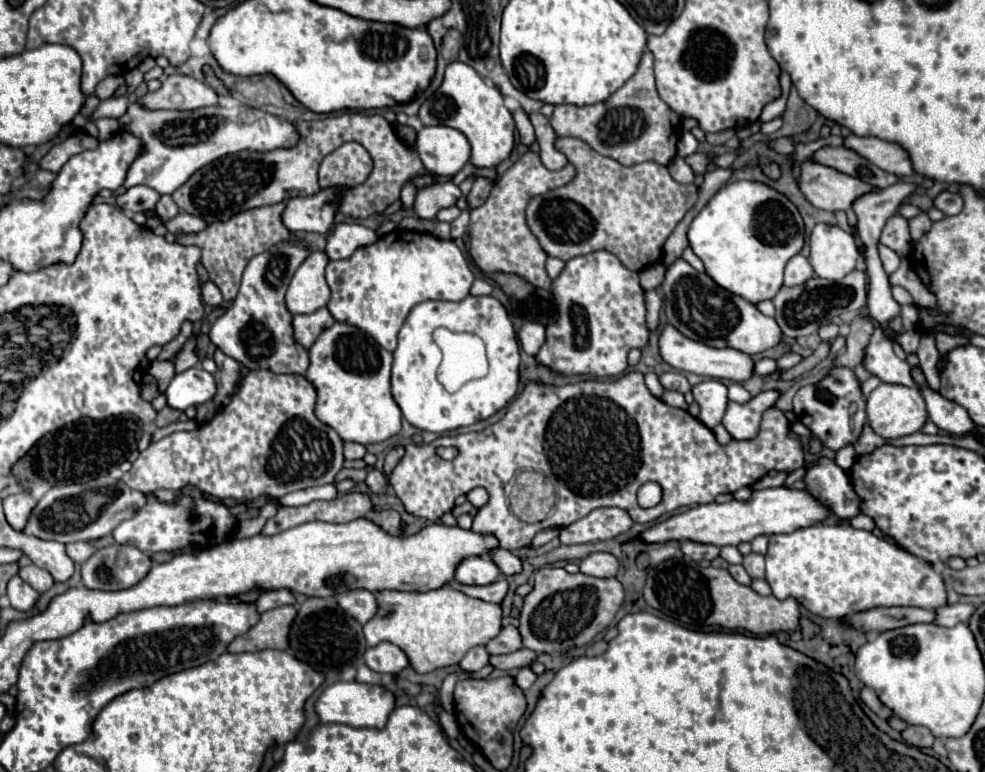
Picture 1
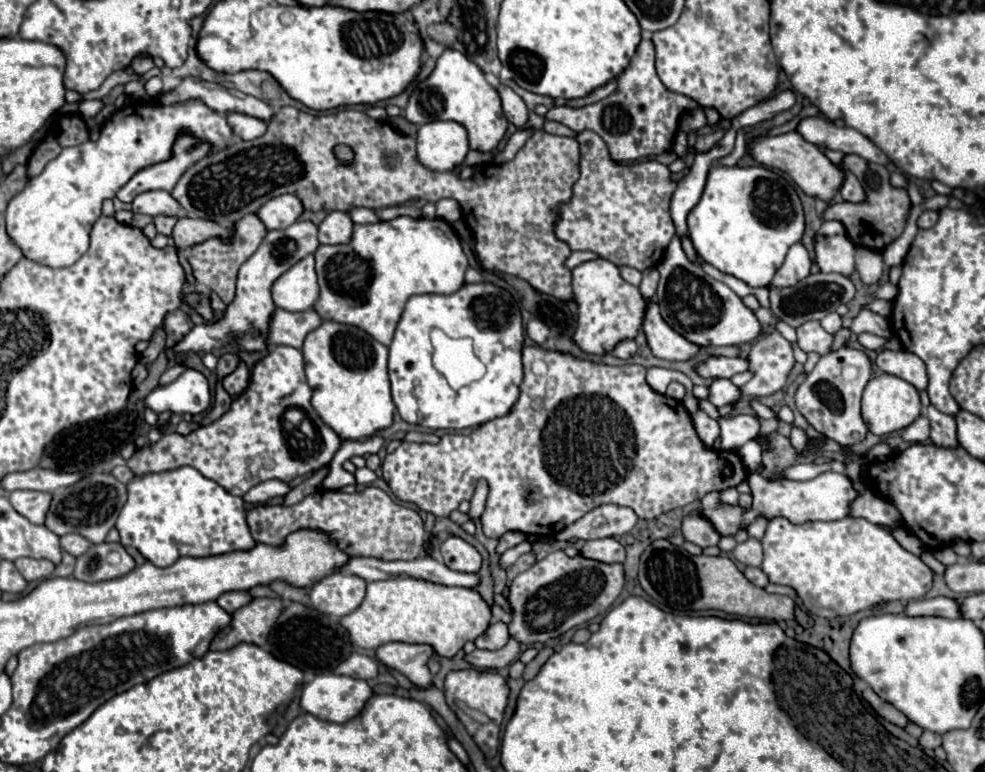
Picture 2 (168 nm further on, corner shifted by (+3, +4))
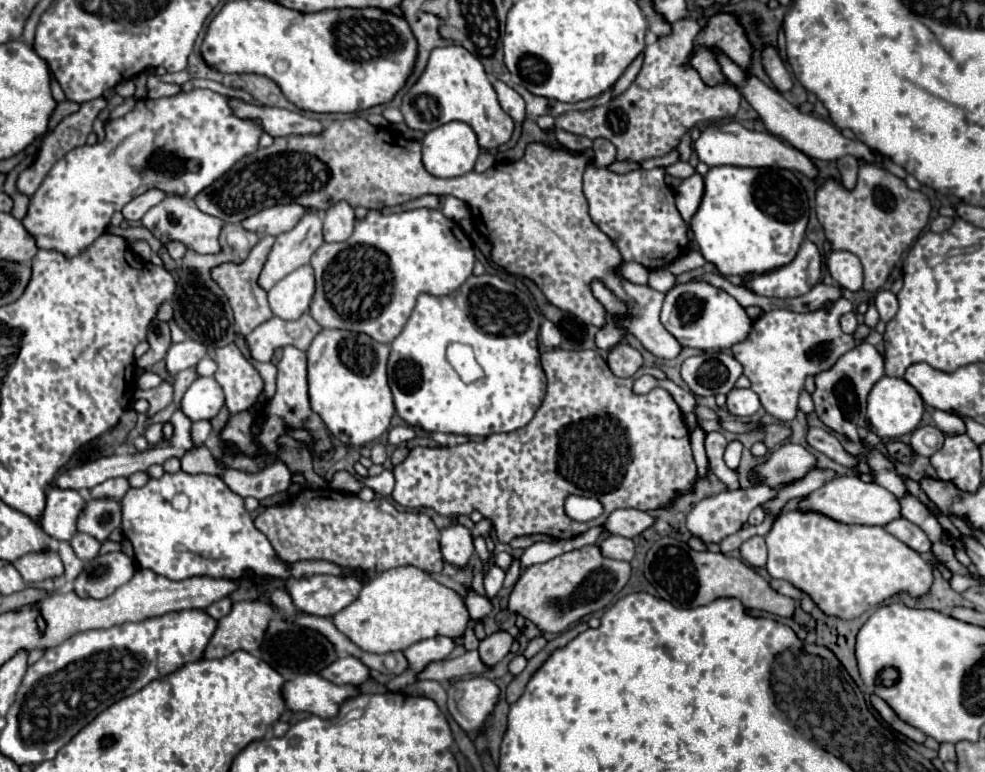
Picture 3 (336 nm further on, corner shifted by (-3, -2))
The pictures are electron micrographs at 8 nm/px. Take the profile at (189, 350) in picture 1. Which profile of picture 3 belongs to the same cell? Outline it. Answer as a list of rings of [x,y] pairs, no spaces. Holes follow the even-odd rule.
[[[161,382],[157,388],[151,388],[151,390],[137,390],[135,392],[135,398],[145,398],[151,408],[149,408],[149,416],[153,416],[155,412],[163,410],[171,400],[173,400],[173,386],[169,382]]]

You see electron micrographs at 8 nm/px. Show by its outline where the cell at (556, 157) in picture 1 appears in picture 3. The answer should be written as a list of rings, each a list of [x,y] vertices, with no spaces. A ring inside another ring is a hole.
[[[555,130],[555,138],[569,150],[585,150],[585,148],[591,148],[591,140],[589,138],[583,138],[583,136],[577,136],[577,134],[571,134],[571,132],[565,132],[565,130]]]

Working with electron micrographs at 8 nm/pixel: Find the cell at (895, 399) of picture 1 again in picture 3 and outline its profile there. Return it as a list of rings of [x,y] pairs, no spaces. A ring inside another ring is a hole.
[[[883,376],[871,390],[869,402],[867,402],[867,418],[869,418],[869,428],[879,436],[879,438],[899,438],[909,432],[913,432],[923,416],[925,404],[919,398],[919,392],[907,384],[903,378],[895,376]]]

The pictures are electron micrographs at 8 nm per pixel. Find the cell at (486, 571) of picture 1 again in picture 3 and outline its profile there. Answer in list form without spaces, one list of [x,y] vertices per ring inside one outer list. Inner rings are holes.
[[[453,524],[441,532],[441,554],[445,562],[463,568],[467,566],[473,552],[473,536],[461,524]]]

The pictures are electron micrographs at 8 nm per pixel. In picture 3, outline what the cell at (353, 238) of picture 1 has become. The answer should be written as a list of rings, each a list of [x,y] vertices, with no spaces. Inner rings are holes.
[[[339,202],[323,214],[325,242],[345,242],[353,234],[353,226],[355,226],[355,216],[353,208],[347,202]]]

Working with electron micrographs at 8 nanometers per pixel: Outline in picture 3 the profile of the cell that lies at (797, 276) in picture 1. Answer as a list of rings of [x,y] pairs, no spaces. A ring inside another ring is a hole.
[[[805,240],[793,262],[769,274],[749,276],[747,282],[749,288],[761,296],[793,298],[805,294],[821,280],[821,266],[823,262],[819,248],[813,242]]]

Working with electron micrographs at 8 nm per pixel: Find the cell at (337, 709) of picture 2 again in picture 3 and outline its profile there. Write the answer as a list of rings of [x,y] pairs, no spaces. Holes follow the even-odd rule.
[[[299,674],[283,686],[283,698],[293,712],[319,714],[319,718],[331,718],[347,698],[359,694],[357,686],[337,686],[317,674]]]

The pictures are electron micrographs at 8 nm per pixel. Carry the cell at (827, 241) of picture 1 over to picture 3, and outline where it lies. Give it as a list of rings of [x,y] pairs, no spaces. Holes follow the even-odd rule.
[[[835,250],[829,256],[829,272],[833,276],[833,280],[847,290],[861,290],[863,284],[863,270],[861,270],[861,262],[855,254],[845,252],[845,250]]]

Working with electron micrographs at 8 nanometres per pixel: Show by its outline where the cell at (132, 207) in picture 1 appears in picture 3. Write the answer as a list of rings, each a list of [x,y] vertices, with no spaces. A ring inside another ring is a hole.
[[[167,194],[157,206],[147,210],[147,214],[141,218],[143,226],[149,228],[163,244],[169,240],[179,240],[183,242],[189,250],[195,250],[199,254],[213,254],[219,252],[219,242],[217,236],[221,232],[221,220],[209,214],[203,214],[197,210],[197,206],[189,200],[183,200],[175,194]]]

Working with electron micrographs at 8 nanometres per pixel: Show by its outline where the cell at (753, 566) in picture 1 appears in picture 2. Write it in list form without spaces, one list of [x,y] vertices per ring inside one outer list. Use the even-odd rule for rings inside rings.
[[[749,536],[745,542],[741,542],[733,548],[733,556],[735,556],[735,560],[743,562],[745,566],[761,566],[761,560],[763,560],[761,542],[757,538]]]

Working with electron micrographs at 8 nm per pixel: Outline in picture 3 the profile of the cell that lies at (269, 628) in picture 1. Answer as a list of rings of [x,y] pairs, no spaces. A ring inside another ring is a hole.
[[[237,602],[229,616],[219,620],[219,626],[205,648],[205,658],[225,658],[235,650],[253,652],[263,644],[263,634],[275,610],[263,602]]]

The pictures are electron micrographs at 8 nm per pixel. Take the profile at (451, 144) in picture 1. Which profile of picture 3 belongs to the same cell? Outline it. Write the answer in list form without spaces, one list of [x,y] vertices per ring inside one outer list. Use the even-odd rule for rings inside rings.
[[[465,122],[443,124],[423,138],[423,164],[437,178],[455,178],[471,172],[479,152],[477,136]]]

